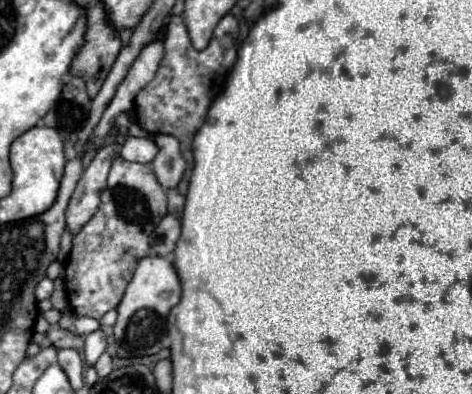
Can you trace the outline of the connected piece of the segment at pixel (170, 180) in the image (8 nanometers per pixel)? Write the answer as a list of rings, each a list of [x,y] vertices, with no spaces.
[[[154,136],[160,152],[150,164],[164,188],[176,188],[186,170],[186,160],[180,154],[180,142],[174,136]]]

